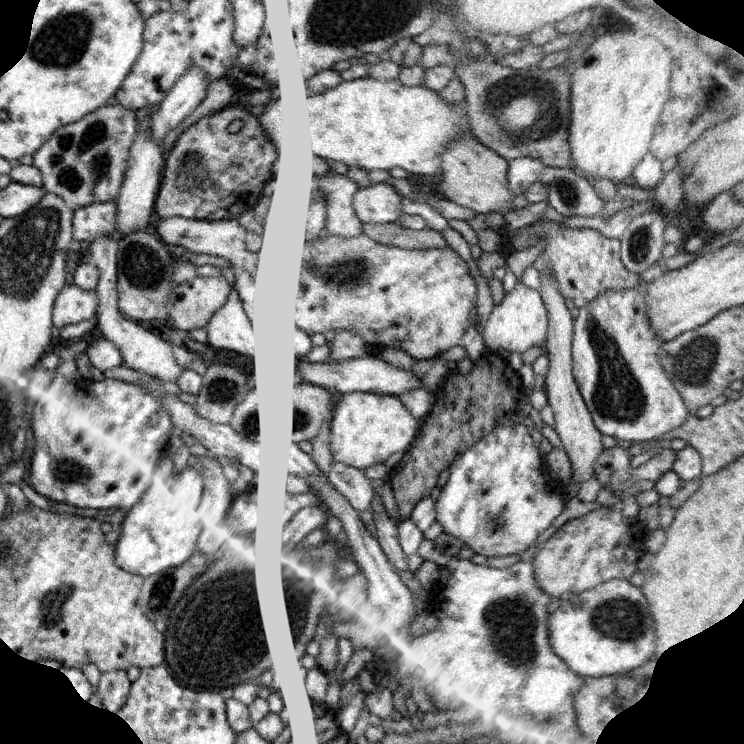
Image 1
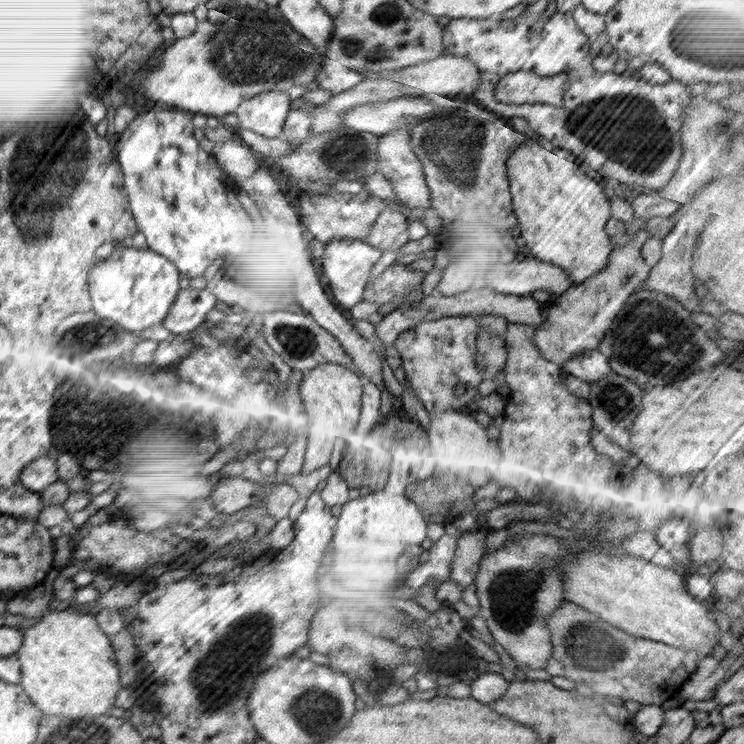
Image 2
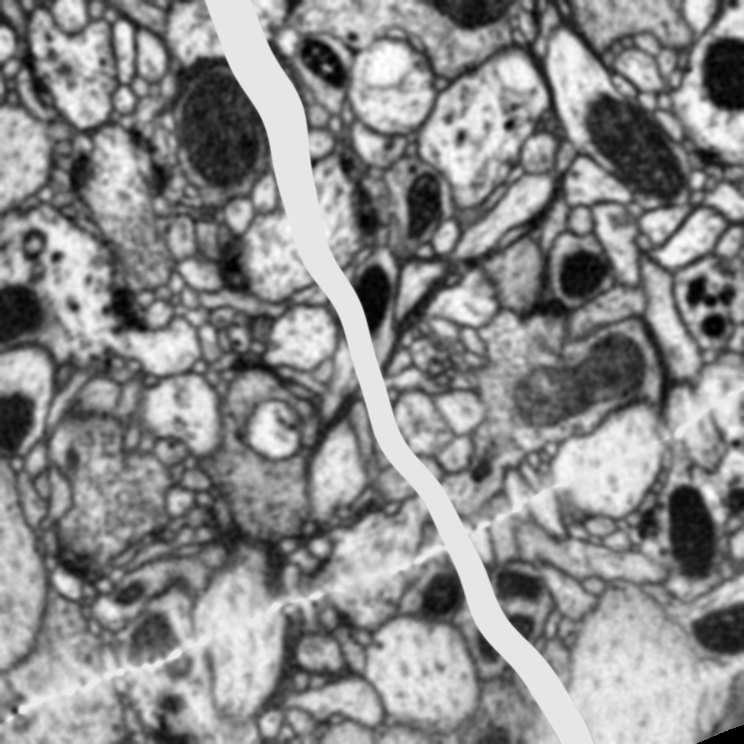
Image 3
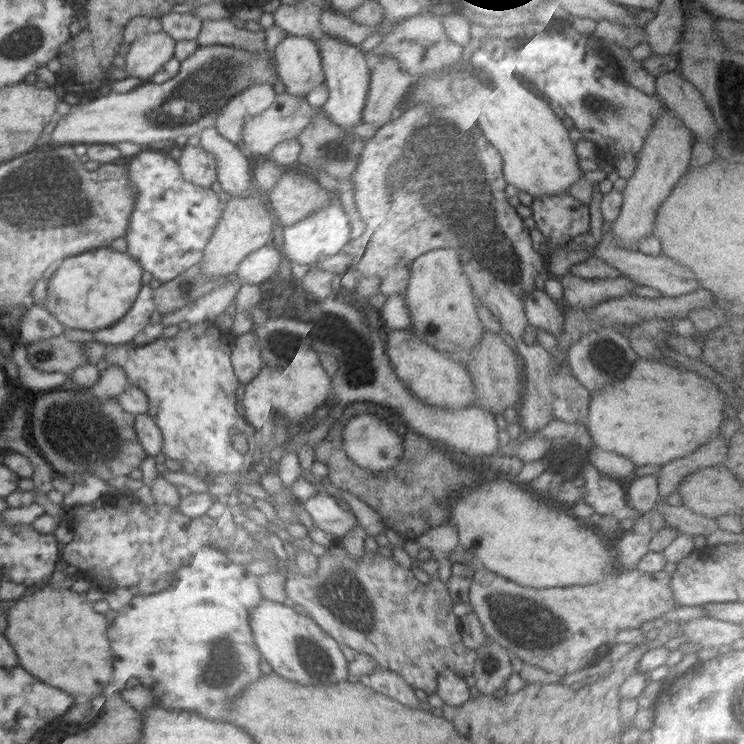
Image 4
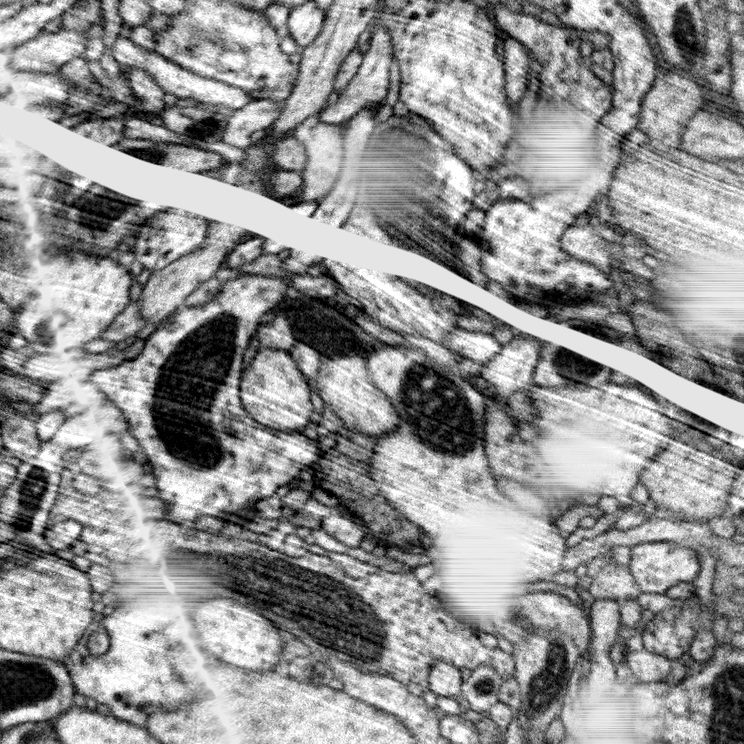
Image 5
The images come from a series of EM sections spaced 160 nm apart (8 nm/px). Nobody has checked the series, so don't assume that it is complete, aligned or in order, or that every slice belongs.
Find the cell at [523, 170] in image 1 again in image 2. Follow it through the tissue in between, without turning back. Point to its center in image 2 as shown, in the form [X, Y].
[593, 365]

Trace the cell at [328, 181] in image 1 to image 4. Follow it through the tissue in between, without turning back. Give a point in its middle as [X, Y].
[445, 304]

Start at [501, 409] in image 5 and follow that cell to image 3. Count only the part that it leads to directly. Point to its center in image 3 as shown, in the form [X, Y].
[399, 483]

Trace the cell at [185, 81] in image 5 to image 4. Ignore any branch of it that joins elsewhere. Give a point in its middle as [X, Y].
[233, 168]

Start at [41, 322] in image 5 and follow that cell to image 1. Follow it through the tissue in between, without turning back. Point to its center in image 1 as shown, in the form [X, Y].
[161, 528]

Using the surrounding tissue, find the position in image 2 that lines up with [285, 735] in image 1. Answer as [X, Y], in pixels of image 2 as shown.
[57, 533]

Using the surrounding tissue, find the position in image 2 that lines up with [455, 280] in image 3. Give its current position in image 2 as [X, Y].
[316, 262]

